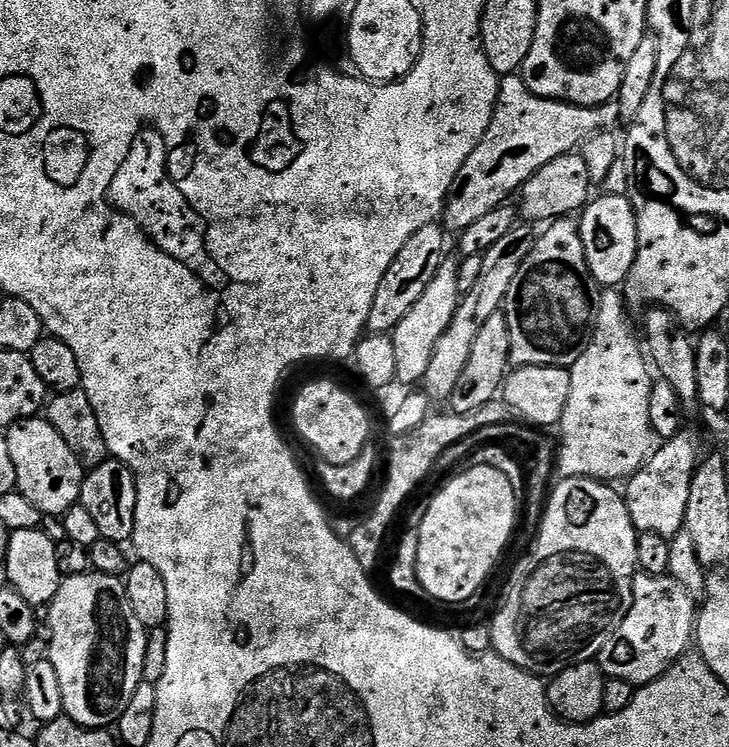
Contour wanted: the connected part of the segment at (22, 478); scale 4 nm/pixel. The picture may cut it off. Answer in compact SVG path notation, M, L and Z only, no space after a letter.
M47 418L19 420L7 429L6 435L10 459L14 462L16 487L23 496L30 498L30 502L34 502L34 506L38 506L40 513L45 517L60 518L66 510L79 504L86 469Z

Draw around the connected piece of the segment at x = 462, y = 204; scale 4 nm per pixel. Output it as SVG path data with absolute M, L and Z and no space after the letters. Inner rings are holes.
M519 75L503 77L500 81L496 109L490 126L482 142L478 142L474 154L470 154L462 170L458 170L458 178L454 178L454 186L448 191L448 198L444 201L442 213L443 227L449 233L461 234L474 222L478 222L480 218L503 205L509 199L507 196L515 197L525 182L548 162L552 162L559 156L575 153L597 132L615 129L615 124L621 123L621 120L619 103L609 102L598 108L583 108L577 104L565 104L563 100L547 100L530 91L524 79Z

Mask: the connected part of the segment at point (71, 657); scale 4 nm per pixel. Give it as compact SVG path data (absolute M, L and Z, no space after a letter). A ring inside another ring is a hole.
M87 571L77 576L65 575L58 594L47 605L52 641L46 656L54 670L58 670L64 715L83 728L108 730L122 718L122 710L126 710L134 690L144 679L142 666L148 632L134 618L134 610L130 610L123 579L119 575Z

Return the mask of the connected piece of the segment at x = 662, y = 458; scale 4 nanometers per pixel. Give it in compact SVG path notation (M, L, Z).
M685 427L672 439L665 440L625 483L623 497L630 510L631 520L636 530L652 532L671 540L683 531L686 505L690 500L690 486L693 485L693 474L700 461L700 434Z

